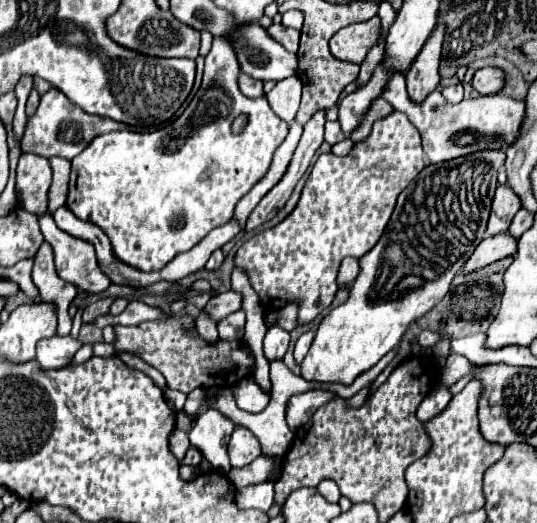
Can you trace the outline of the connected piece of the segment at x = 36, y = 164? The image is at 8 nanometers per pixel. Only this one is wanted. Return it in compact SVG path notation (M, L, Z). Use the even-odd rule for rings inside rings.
M21 153L17 165L17 187L23 195L23 207L31 213L47 211L47 187L51 185L51 167L45 157Z

